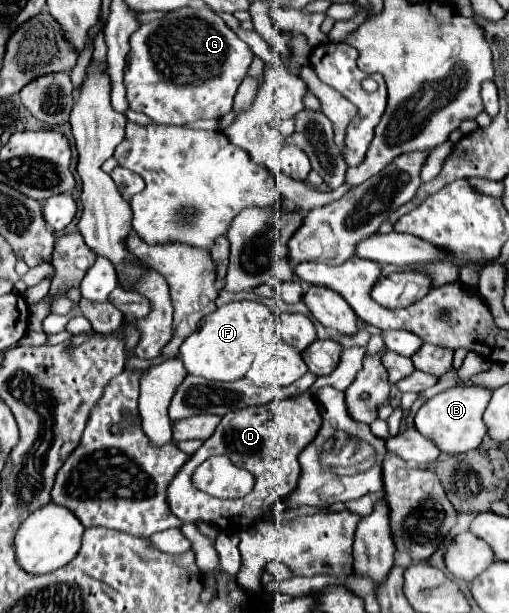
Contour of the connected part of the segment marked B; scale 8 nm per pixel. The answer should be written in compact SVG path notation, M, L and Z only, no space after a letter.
M454 386L450 390L444 390L440 394L436 394L434 398L430 398L418 412L416 412L416 428L432 438L436 442L436 446L442 452L448 454L462 454L468 450L474 450L480 446L482 438L486 436L486 424L482 420L482 414L490 402L492 392L488 388L482 386Z

